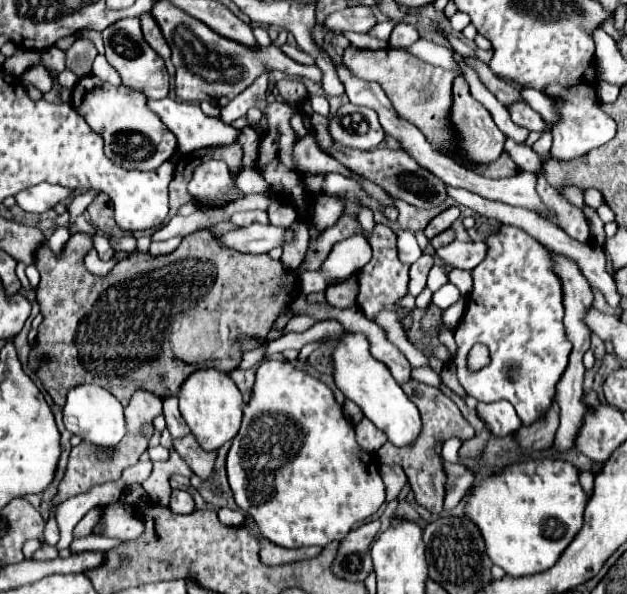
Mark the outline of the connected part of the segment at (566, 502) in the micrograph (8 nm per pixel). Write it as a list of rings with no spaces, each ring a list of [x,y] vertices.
[[[523,457],[519,463],[513,463],[511,467],[505,467],[503,471],[493,473],[485,477],[479,485],[475,485],[465,497],[463,511],[465,517],[469,517],[481,531],[489,559],[495,565],[503,567],[507,575],[523,577],[541,573],[559,559],[559,555],[567,549],[577,531],[583,527],[585,503],[587,493],[579,483],[579,469],[571,461],[561,457]]]

